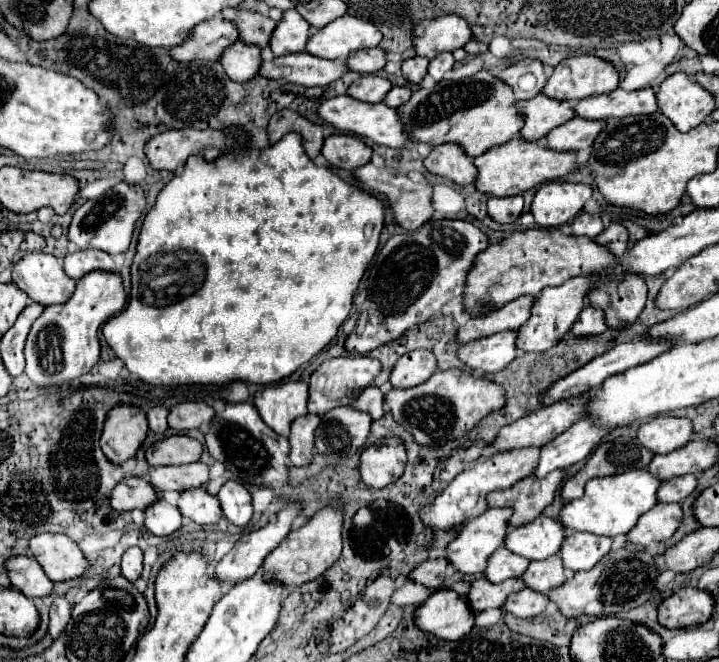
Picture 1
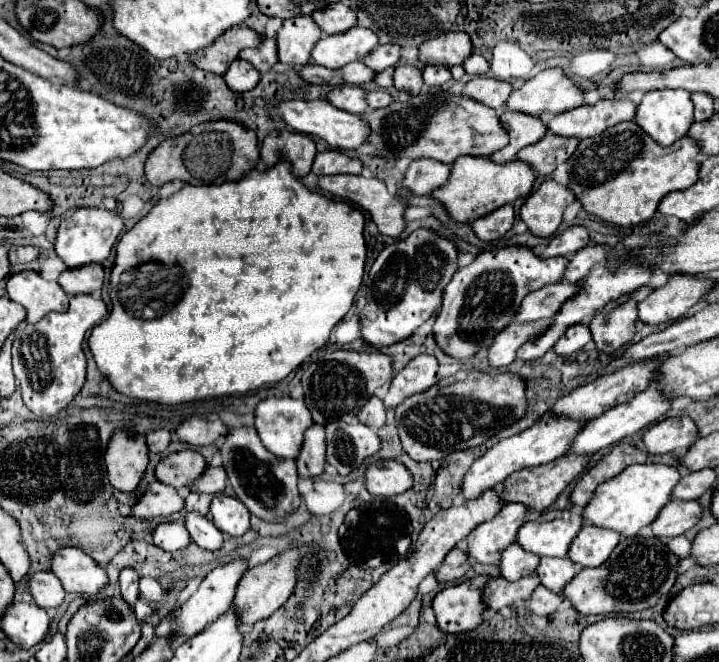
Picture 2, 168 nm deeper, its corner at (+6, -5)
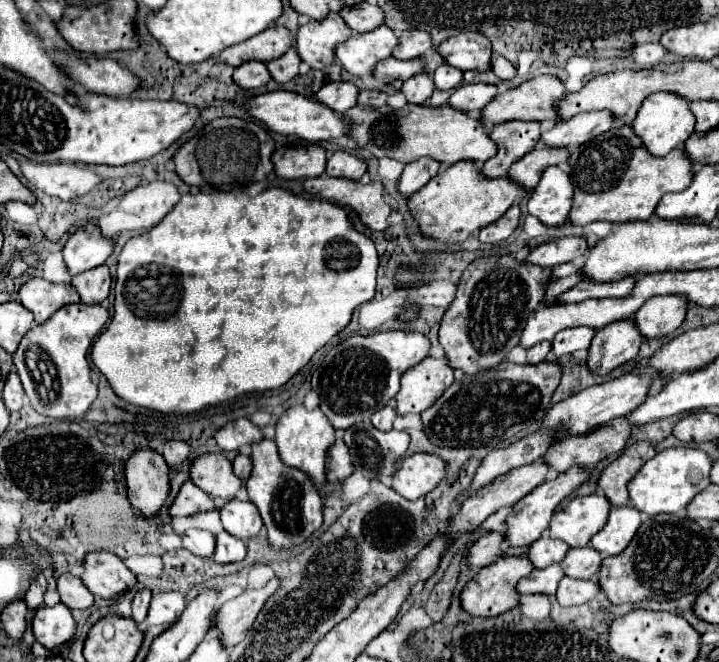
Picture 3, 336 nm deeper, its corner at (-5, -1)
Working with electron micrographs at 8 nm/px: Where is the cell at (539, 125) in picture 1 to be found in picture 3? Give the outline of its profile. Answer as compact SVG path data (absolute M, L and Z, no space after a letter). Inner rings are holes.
M507 121L499 123L491 131L491 139L497 145L497 155L491 157L487 163L483 163L481 173L487 179L505 177L509 167L521 159L525 153L537 147L539 143L539 123L537 121Z

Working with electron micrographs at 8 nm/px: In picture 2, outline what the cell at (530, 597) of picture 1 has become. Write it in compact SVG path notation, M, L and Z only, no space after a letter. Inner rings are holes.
M538 585L534 589L534 593L530 595L530 599L526 601L526 609L532 613L532 615L538 615L538 617L544 617L544 615L550 615L556 611L556 607L564 601L562 595L554 593L554 591L548 591L544 585Z

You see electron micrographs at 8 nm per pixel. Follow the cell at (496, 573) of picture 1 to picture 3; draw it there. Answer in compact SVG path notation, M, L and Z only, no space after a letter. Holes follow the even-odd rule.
M543 535L541 539L537 539L537 541L531 545L527 557L531 559L531 563L533 563L535 567L549 567L549 565L553 565L553 563L561 563L569 549L571 549L571 547L569 547L567 543Z

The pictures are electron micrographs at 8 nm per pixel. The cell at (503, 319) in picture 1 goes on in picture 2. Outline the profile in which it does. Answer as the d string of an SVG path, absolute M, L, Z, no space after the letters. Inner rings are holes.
M556 283L534 291L532 295L524 297L522 305L514 313L514 321L518 323L532 323L540 319L550 319L560 309L564 299L576 295L576 285L572 283Z

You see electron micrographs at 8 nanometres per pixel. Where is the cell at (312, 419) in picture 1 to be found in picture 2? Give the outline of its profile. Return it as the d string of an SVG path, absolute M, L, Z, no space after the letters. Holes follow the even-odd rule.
M314 423L304 433L302 449L300 449L300 455L296 457L298 475L300 477L318 477L324 471L324 461L326 461L324 451L326 451L324 427Z

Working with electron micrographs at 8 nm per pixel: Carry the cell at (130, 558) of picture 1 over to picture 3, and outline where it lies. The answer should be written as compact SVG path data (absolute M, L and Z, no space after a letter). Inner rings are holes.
M139 591L133 597L133 621L139 625L149 611L149 601L151 601L151 591Z

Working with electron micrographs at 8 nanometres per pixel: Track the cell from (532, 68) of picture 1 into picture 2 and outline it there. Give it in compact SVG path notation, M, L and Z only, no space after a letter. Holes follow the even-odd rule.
M472 77L466 87L464 87L464 95L478 99L480 103L492 107L492 109L504 109L506 101L510 97L510 93L514 91L514 87L508 81L498 81L492 77Z

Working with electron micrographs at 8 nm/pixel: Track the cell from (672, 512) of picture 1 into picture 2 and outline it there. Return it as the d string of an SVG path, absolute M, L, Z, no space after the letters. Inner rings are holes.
M670 499L660 511L660 515L652 521L652 535L660 541L666 541L670 537L678 537L684 531L692 529L700 519L702 507L698 501L680 501Z

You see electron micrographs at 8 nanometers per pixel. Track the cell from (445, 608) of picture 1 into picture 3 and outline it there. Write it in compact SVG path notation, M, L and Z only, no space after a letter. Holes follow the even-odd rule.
M527 555L501 557L499 561L481 567L479 573L465 585L465 589L461 593L463 609L471 611L471 615L479 615L479 617L495 617L495 615L511 611L513 607L519 605L519 597L521 597L517 591L517 583L531 571L533 571L533 563L527 559Z

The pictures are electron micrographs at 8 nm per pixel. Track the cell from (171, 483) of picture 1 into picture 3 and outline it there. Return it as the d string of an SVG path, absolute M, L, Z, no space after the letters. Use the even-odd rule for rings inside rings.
M237 455L235 457L235 461L233 461L233 469L235 469L235 473L239 473L239 479L243 479L243 481L247 481L249 479L249 475L251 475L251 469L253 469L253 463L251 463L251 457L247 457L247 455Z

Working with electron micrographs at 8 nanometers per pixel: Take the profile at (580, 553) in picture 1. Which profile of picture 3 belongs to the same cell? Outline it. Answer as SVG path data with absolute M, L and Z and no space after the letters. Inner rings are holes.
M613 507L607 525L593 535L591 545L603 555L619 555L635 537L641 525L641 513L635 507Z

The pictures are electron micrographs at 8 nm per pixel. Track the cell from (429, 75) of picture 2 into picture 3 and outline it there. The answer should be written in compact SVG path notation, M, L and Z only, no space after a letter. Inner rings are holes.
M443 63L433 73L433 81L435 81L435 87L439 91L449 91L449 89L455 89L455 87L459 87L463 83L463 71L459 71L459 69Z

